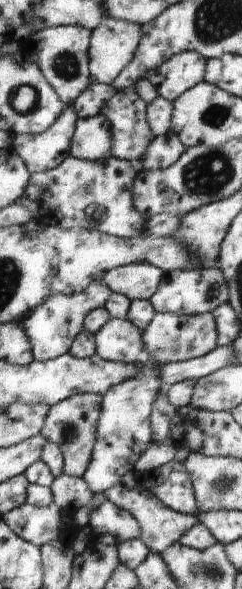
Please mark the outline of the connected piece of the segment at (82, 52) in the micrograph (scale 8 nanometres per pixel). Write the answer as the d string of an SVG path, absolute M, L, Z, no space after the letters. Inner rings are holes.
M59 25L33 32L29 38L33 43L33 52L27 59L37 63L45 80L53 87L61 102L67 105L71 105L91 83L88 67L91 33L88 28L79 25Z

